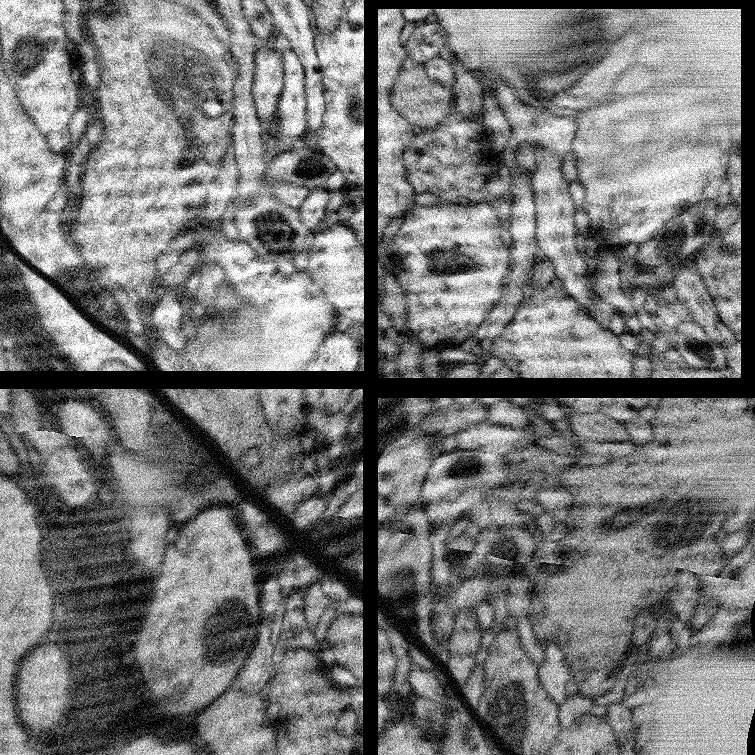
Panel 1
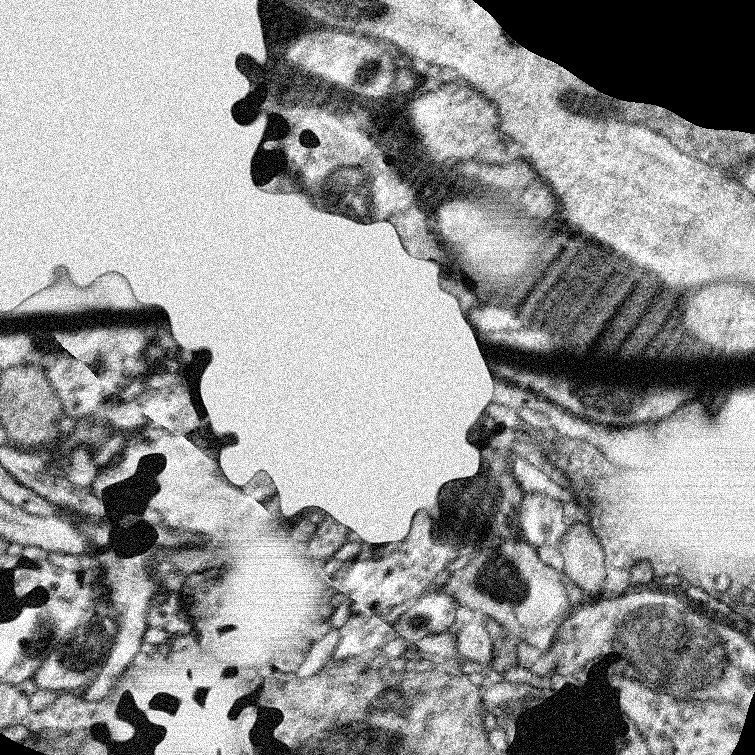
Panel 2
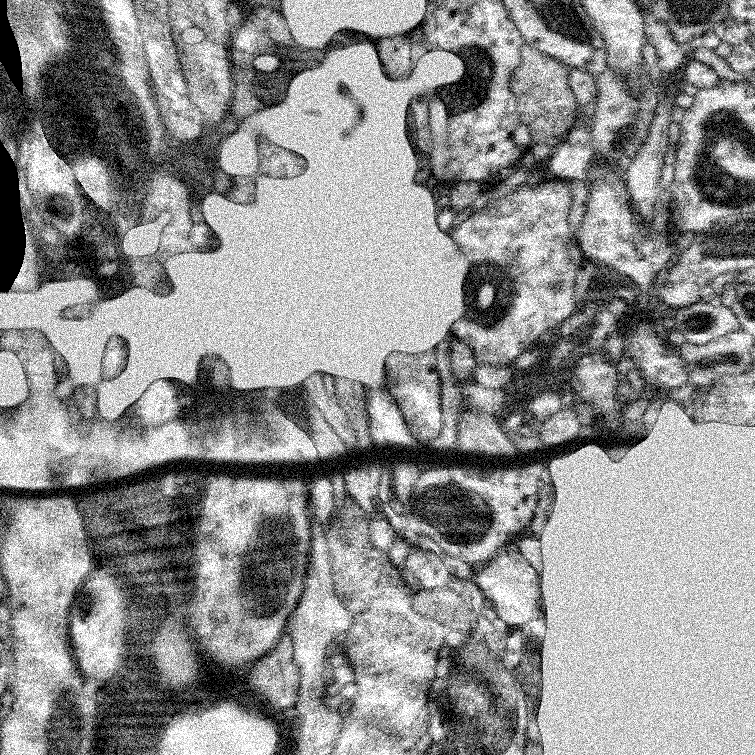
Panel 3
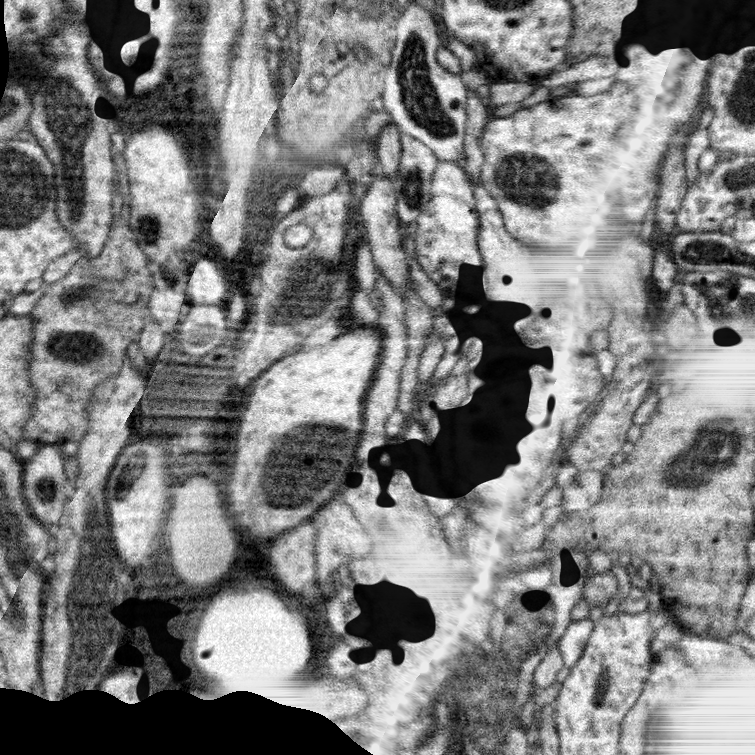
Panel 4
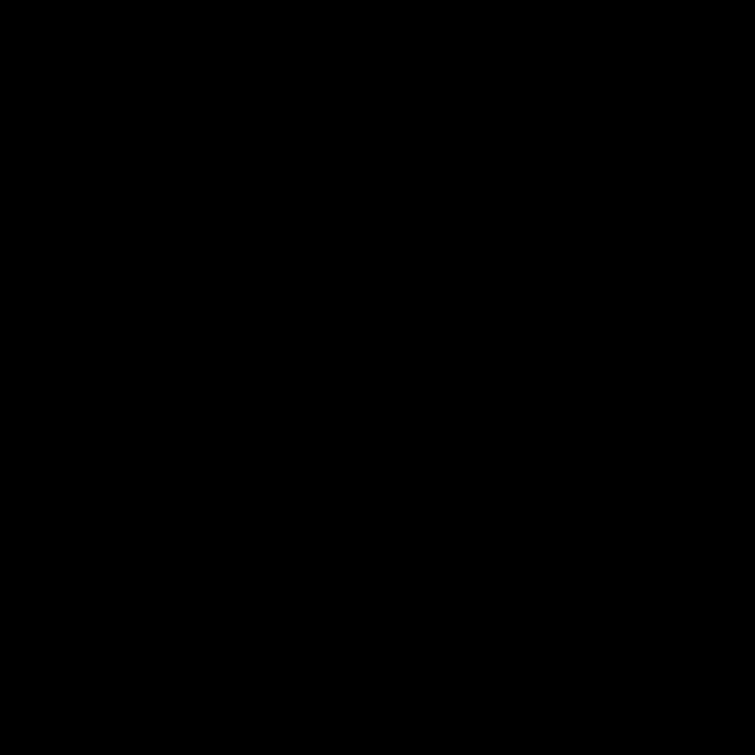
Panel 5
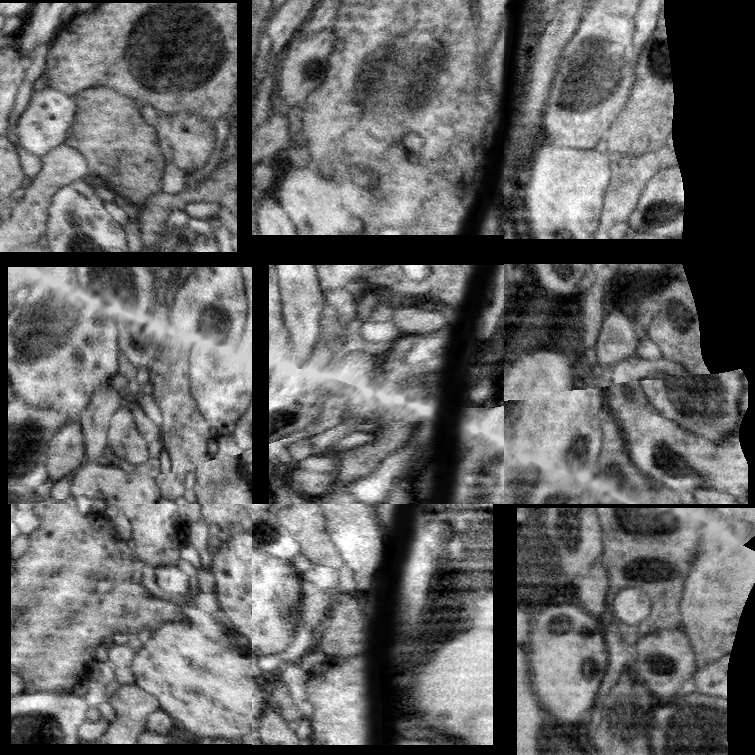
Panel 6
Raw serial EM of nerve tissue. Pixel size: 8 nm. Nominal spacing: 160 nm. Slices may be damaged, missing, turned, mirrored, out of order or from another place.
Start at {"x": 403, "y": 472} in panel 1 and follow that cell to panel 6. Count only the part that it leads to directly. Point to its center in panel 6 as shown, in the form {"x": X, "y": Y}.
{"x": 292, "y": 400}

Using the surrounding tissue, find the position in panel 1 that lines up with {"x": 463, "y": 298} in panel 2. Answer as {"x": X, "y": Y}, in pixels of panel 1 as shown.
{"x": 131, "y": 466}

